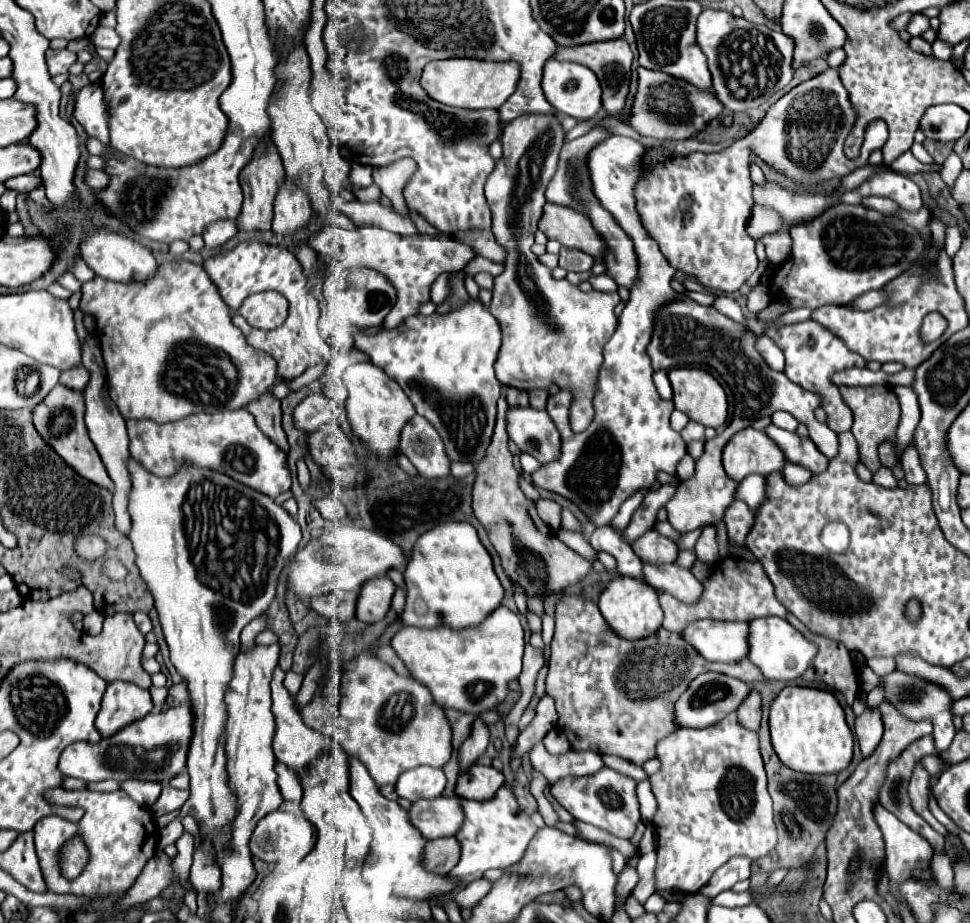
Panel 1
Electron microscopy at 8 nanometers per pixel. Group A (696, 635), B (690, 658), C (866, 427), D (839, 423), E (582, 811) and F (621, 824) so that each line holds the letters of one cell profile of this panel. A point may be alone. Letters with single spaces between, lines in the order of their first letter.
A
B
C
D
E F

